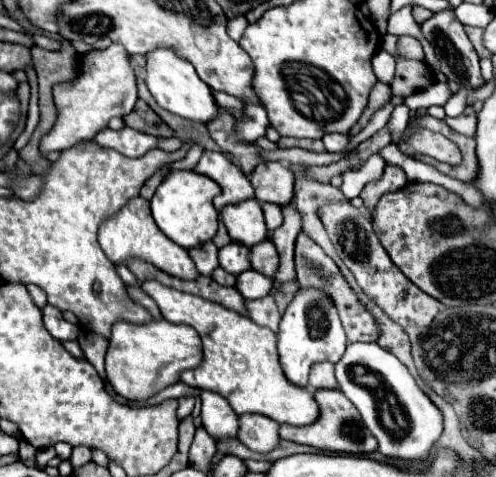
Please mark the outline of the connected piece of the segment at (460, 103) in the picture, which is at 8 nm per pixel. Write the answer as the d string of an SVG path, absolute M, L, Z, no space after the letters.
M462 87L457 95L453 95L453 97L443 105L447 117L459 117L459 115L463 115L463 111L465 111L465 107L467 107L467 105L465 105L467 95L469 95L469 93L474 93L475 91L476 89L473 89L472 87Z

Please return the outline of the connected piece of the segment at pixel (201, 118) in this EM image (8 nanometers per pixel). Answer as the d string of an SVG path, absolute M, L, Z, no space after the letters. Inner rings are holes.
M155 49L155 51L147 53L145 83L151 91L151 95L155 97L155 101L159 103L159 107L163 107L175 115L181 115L195 123L209 123L209 121L217 119L217 115L219 115L219 107L215 103L215 97L213 97L213 91L209 89L209 85L199 79L199 75L189 65L189 61L181 61L181 57L177 57L171 49Z

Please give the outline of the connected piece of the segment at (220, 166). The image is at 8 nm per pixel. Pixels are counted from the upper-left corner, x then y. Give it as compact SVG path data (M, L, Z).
M203 151L199 163L195 165L195 171L201 173L201 175L211 177L221 187L221 193L213 201L217 211L223 209L229 203L237 203L237 201L253 197L251 181L223 153Z

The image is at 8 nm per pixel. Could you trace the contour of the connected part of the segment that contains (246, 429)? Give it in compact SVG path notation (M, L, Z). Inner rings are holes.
M247 413L247 415L239 417L237 437L249 449L253 449L257 453L267 453L273 447L277 447L277 443L279 443L277 429L279 429L279 425L273 419L261 417L257 413Z

